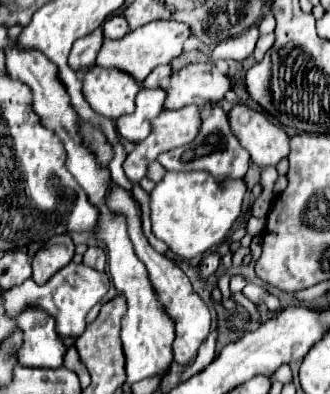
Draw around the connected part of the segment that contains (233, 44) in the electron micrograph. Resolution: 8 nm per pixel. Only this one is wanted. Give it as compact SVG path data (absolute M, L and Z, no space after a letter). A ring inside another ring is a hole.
M258 28L246 30L236 38L228 38L220 42L214 52L212 52L212 62L222 62L222 60L244 60L254 52L258 40Z

